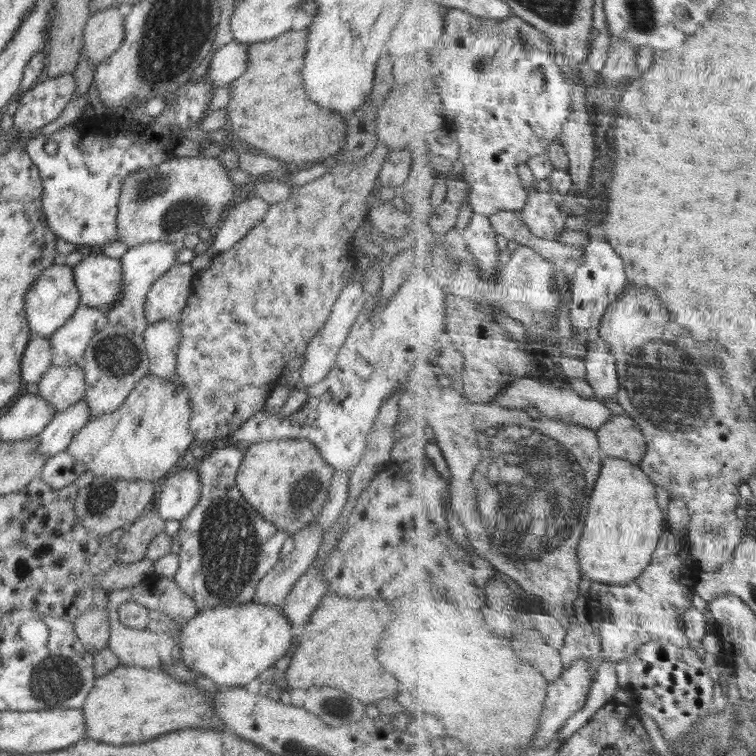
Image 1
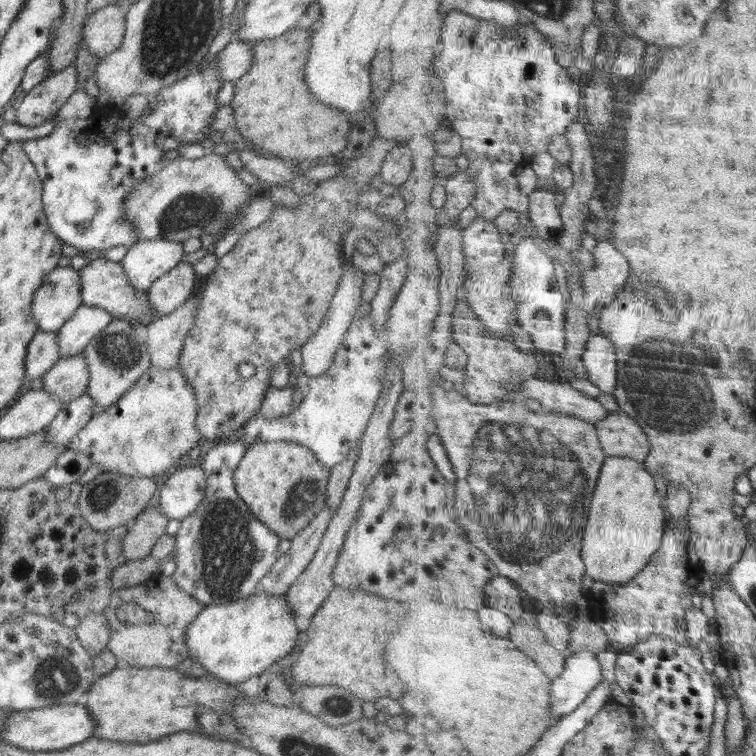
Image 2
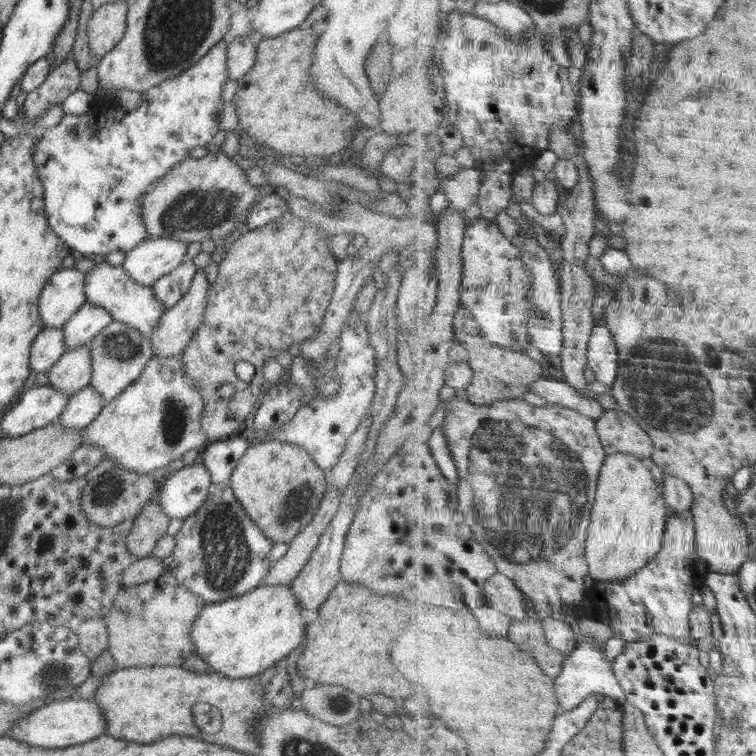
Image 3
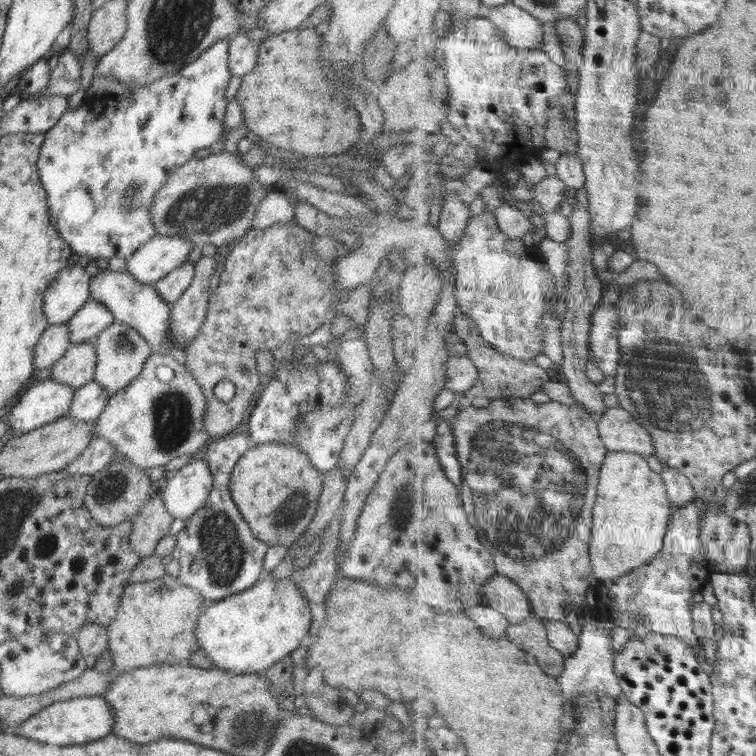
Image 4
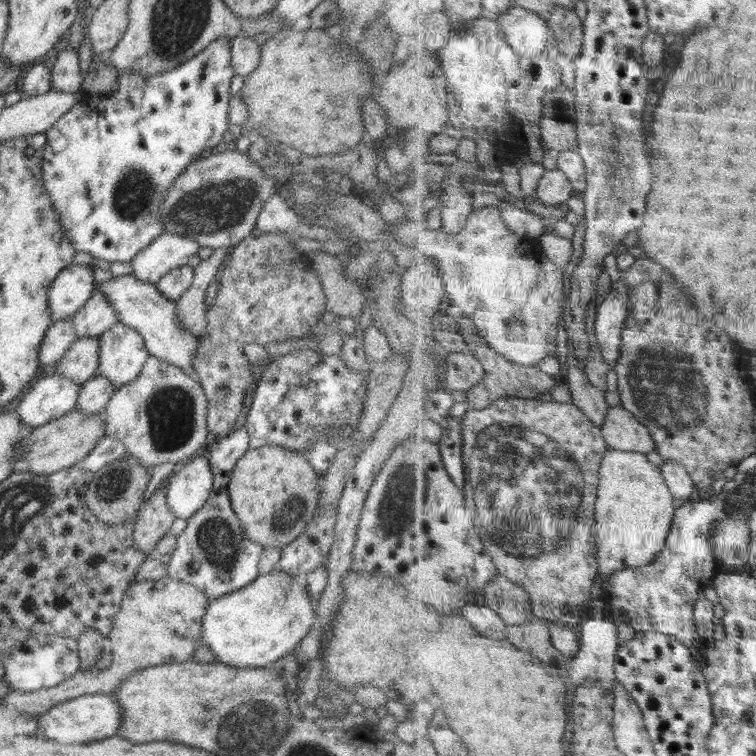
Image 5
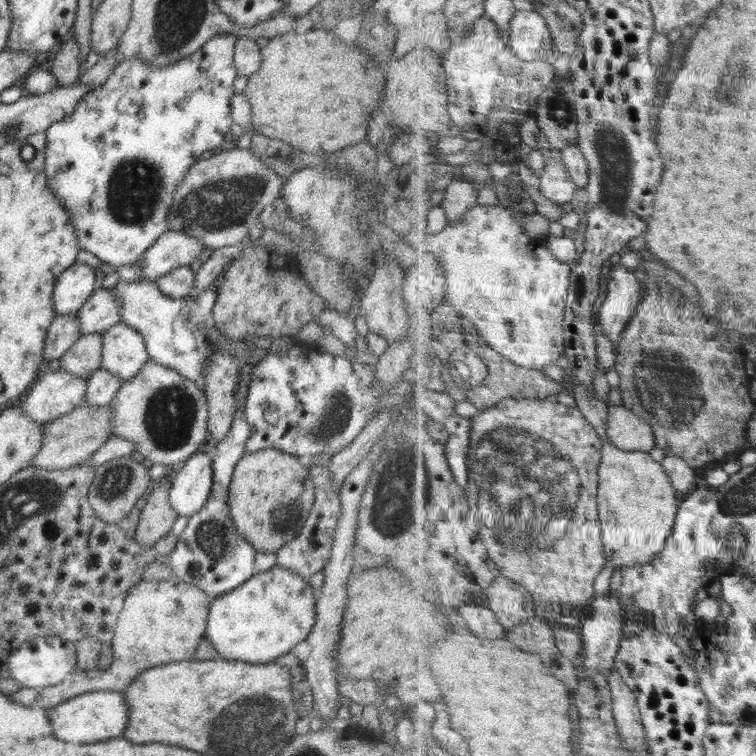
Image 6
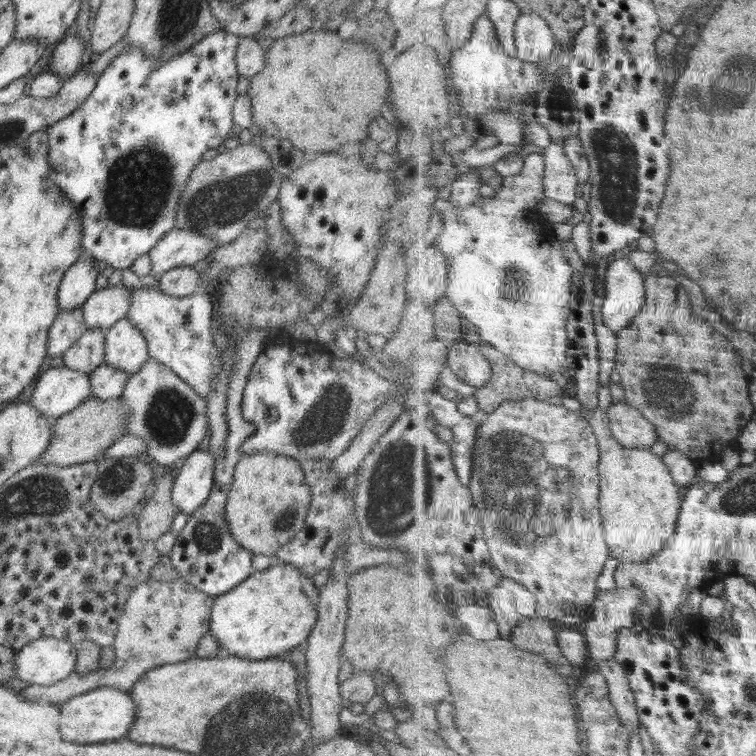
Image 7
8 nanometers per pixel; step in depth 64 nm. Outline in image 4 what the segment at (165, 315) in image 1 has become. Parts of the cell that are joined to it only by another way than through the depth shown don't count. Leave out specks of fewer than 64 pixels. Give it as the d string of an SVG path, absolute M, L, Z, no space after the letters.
M188 260L182 266L171 270L166 276L153 284L157 296L160 296L168 305L176 302L186 288L190 286L194 272L195 265Z

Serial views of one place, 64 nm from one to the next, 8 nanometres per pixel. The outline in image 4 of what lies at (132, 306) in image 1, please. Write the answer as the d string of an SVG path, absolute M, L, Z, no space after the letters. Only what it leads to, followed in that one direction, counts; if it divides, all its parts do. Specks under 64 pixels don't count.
M155 234L126 261L126 271L134 280L153 285L171 270L182 266L194 245L177 236Z

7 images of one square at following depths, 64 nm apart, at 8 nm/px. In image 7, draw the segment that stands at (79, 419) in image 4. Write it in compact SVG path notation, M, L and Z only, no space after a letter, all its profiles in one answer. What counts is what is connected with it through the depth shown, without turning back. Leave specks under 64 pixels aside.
M104 363L95 368L89 374L89 378L92 386L92 397L100 401L108 401L118 399L122 394L128 380L128 374Z

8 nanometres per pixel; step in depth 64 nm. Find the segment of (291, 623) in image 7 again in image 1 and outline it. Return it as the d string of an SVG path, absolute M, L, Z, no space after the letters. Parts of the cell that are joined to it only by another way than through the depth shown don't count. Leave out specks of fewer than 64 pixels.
M248 604L206 608L182 627L180 659L214 686L244 687L280 660L292 644L291 624L276 606Z

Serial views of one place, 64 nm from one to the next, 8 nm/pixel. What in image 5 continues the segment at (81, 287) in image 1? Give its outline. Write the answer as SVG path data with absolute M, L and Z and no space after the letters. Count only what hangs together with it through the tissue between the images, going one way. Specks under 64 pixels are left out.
M134 275L113 276L98 286L98 292L112 304L120 323L133 328L145 342L149 356L158 357L168 363L180 367L190 376L195 376L192 357L196 355L198 337L192 336L188 330L180 326L180 320L175 317L179 309L174 301L168 300L157 290L154 283L138 280Z

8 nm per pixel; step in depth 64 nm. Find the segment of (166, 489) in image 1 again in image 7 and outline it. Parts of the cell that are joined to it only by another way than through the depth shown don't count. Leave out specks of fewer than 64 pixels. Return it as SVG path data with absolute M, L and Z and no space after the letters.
M194 451L186 457L186 462L174 474L171 490L172 502L178 513L191 515L200 508L214 485L215 460L206 451Z

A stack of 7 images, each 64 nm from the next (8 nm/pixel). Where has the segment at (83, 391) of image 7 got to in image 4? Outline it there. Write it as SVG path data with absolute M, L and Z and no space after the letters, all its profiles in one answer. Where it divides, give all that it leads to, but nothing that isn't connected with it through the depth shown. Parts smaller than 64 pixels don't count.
M51 378L33 380L5 413L11 434L25 434L66 415L74 390L68 384L60 384Z

